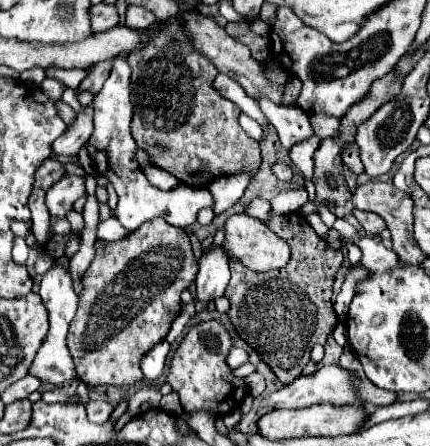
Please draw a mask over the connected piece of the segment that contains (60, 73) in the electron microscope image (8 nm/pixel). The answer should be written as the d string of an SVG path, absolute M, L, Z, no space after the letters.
M48 68L46 74L52 76L52 78L56 78L56 80L60 80L60 82L64 82L70 88L76 88L80 84L80 80L84 76L88 76L88 70L60 70L60 68L52 70L52 68Z

